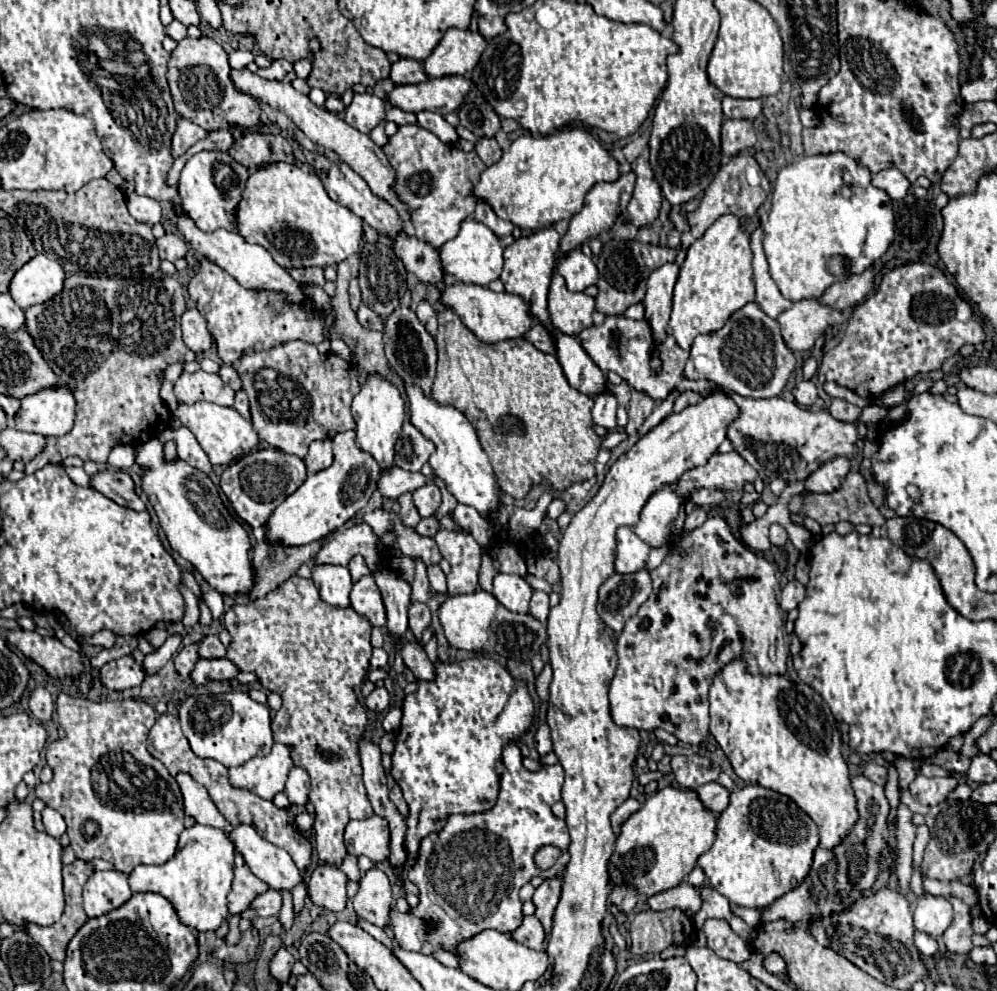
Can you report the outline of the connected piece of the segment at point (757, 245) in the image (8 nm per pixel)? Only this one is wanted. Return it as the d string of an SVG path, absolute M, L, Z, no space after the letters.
M756 228L756 232L752 234L752 252L754 252L756 302L760 304L760 308L762 308L770 318L776 318L780 312L788 310L788 308L792 306L792 302L780 294L778 286L776 286L774 280L770 278L768 262L766 262L764 252L762 252L762 230L760 230L760 228Z

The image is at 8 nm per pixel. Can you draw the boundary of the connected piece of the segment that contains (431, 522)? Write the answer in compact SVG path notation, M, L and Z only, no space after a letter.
M434 516L422 518L420 524L416 526L416 532L422 534L422 536L434 536L438 530L440 530L440 524L438 524L438 520Z

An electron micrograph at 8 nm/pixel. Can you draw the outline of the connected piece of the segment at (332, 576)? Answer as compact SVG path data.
M314 566L312 580L320 592L322 602L332 608L348 608L350 606L350 590L352 578L348 568L344 566Z

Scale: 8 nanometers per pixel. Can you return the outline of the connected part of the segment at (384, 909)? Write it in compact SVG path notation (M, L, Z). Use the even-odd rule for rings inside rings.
M378 866L366 870L360 880L360 890L352 902L360 918L380 928L388 926L388 912L392 906L392 890L388 876Z

